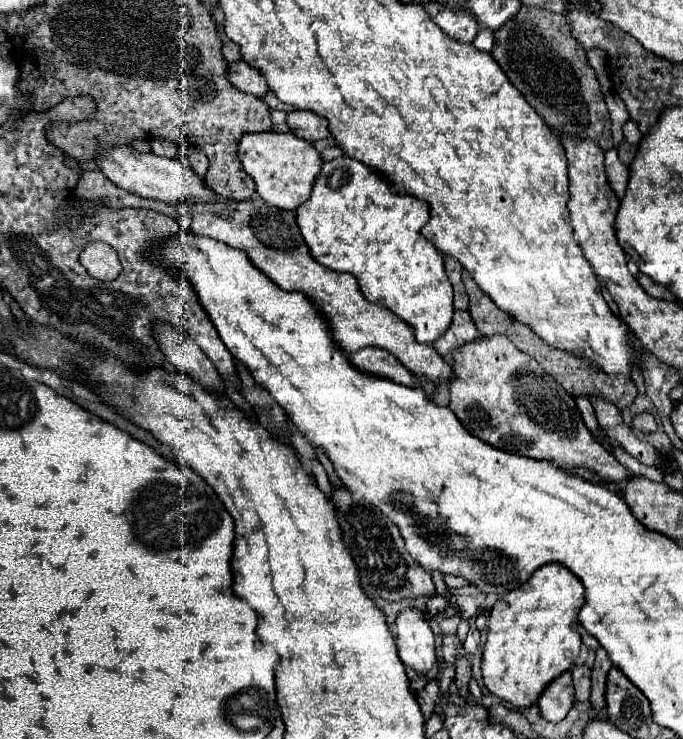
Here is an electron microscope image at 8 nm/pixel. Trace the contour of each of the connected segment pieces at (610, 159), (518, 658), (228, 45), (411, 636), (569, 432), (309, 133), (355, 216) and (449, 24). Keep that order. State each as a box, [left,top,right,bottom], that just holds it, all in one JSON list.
[[606,149,628,199],[482,565,584,723],[222,41,240,63],[396,607,436,675],[450,335,634,483],[286,111,330,141],[296,157,452,343],[434,9,480,43]]

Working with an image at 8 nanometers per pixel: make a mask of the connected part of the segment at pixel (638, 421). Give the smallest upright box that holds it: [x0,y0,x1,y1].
[632,411,658,433]

